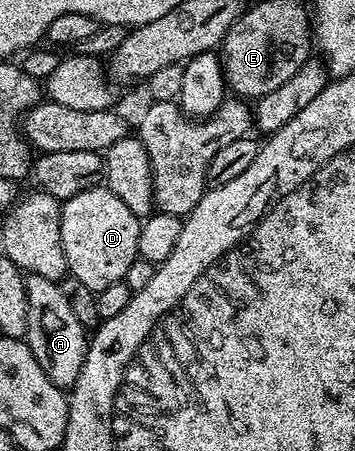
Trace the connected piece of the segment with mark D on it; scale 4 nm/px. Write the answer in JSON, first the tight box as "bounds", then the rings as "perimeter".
{"bounds":[61,186,141,292],"perimeter":[[[108,186],[88,188],[75,194],[61,206],[61,237],[63,254],[67,254],[68,275],[73,276],[92,292],[125,279],[131,262],[138,260],[141,220],[127,210],[120,198]]]}

